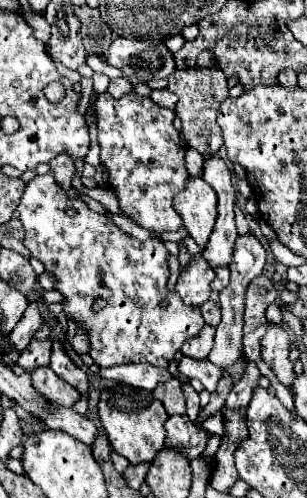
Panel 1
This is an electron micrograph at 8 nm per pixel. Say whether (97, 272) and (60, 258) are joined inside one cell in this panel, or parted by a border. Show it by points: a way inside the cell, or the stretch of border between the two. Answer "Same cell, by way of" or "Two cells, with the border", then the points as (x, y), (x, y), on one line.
Same cell, by way of (75, 278)

